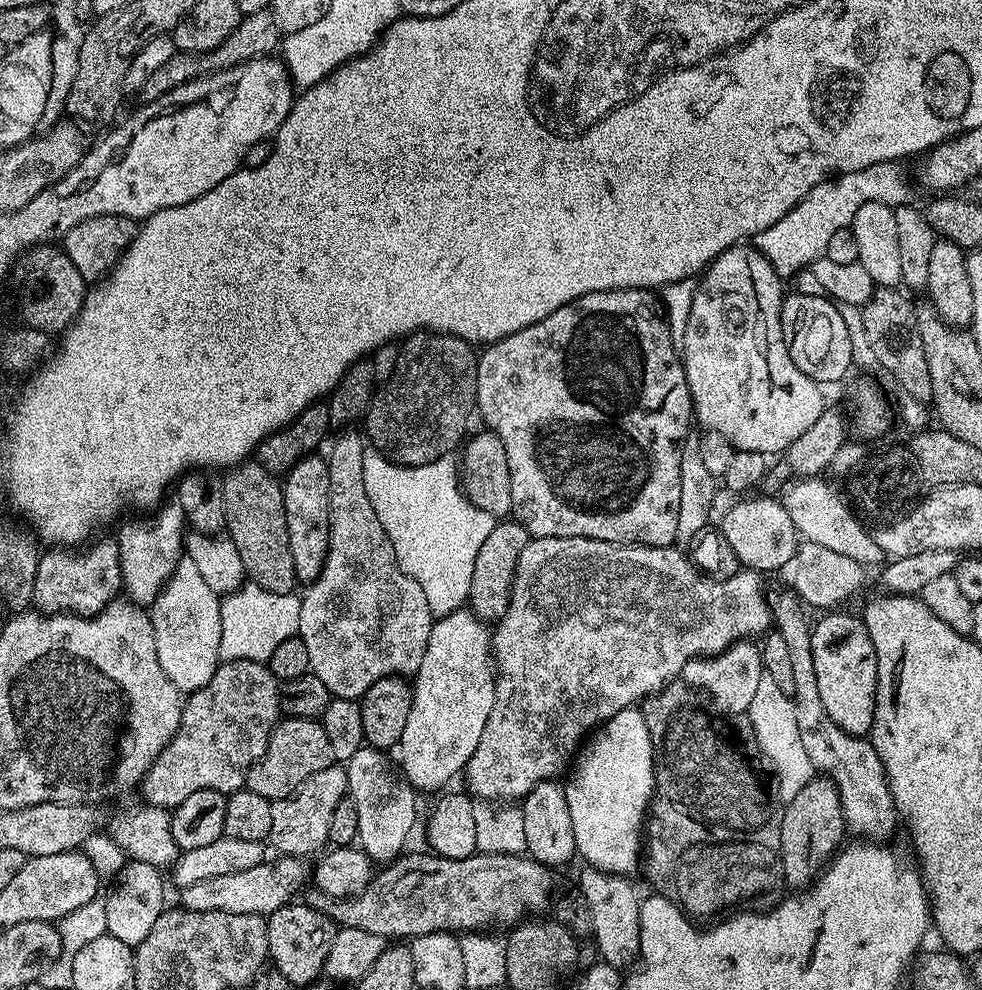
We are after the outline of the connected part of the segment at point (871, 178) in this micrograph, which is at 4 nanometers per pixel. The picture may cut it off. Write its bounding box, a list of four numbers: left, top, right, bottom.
[753,162,912,297]

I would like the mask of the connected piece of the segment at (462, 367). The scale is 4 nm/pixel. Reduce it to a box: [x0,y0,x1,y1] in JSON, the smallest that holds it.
[362,332,478,468]

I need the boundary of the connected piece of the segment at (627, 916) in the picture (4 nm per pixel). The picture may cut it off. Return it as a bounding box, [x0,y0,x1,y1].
[579,866,642,970]

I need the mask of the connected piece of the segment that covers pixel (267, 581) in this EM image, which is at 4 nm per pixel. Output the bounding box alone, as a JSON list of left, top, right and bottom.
[223,462,298,594]

